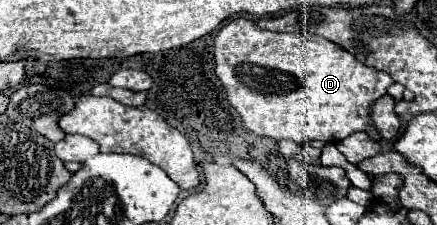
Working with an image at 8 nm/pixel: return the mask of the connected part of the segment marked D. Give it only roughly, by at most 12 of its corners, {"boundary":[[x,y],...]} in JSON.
{"boundary":[[236,16],[216,76],[246,130],[374,140],[392,78],[310,32]]}

